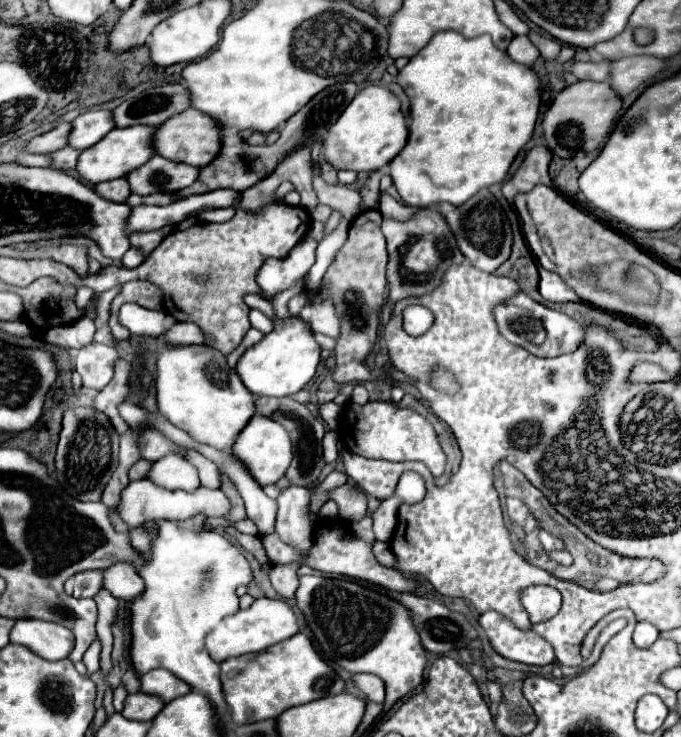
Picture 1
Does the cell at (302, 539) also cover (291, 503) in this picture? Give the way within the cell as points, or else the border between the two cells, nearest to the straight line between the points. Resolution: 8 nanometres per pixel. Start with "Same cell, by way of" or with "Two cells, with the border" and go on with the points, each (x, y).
Same cell, by way of (294, 522)

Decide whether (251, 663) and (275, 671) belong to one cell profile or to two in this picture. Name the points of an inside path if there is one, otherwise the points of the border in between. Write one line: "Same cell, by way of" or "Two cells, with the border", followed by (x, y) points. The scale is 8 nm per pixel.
Same cell, by way of (254, 668)

